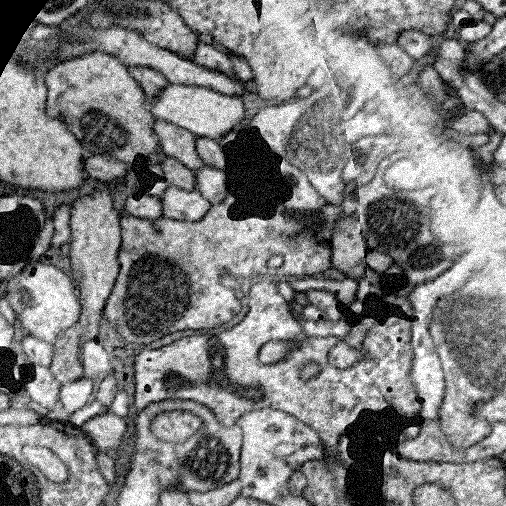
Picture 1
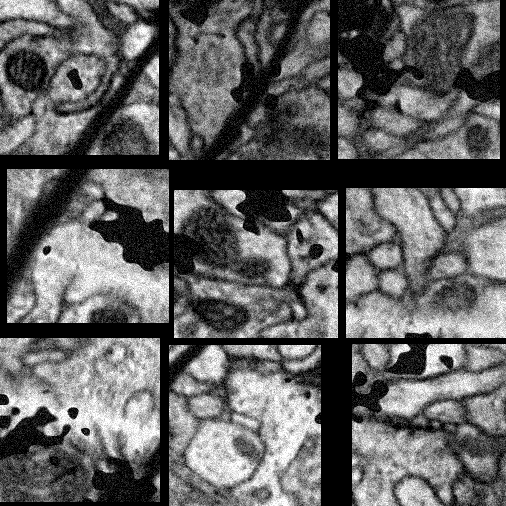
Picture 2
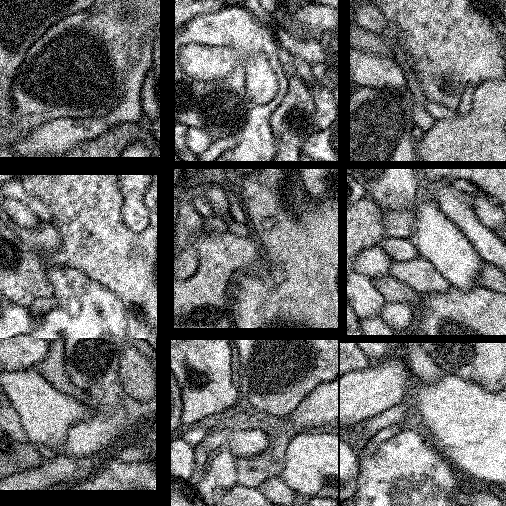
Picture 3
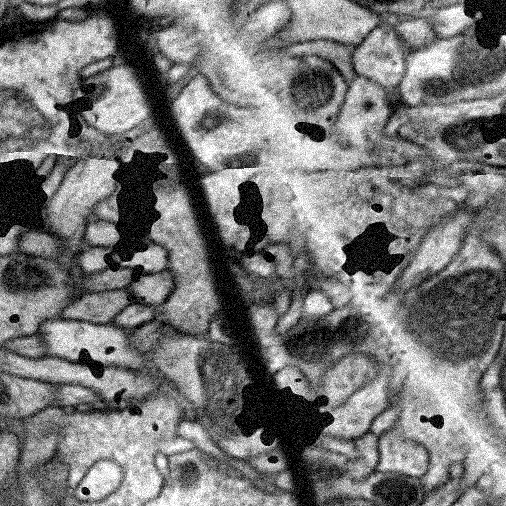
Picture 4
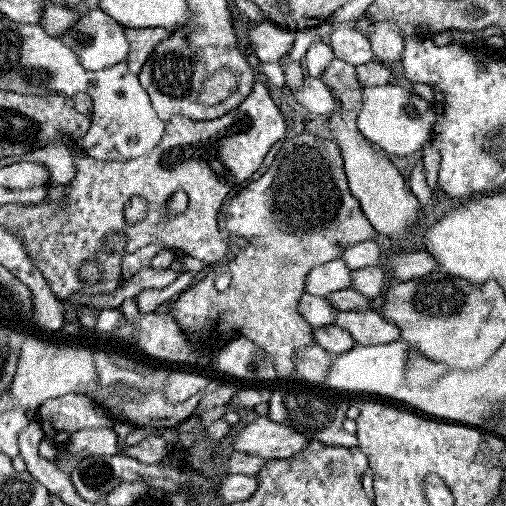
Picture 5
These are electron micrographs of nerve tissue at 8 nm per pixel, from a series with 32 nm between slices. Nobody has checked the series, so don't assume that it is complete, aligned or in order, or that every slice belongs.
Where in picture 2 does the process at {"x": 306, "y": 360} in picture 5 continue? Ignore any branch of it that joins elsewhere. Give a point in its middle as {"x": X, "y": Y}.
{"x": 378, "y": 354}

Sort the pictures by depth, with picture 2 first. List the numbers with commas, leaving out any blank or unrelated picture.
2, 4, 3, 1, 5

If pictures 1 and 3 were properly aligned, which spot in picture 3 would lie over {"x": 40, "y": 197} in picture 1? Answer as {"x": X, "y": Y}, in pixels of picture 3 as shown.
{"x": 416, "y": 431}

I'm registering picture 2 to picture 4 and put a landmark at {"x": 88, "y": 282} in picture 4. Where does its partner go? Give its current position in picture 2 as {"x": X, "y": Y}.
{"x": 395, "y": 308}

